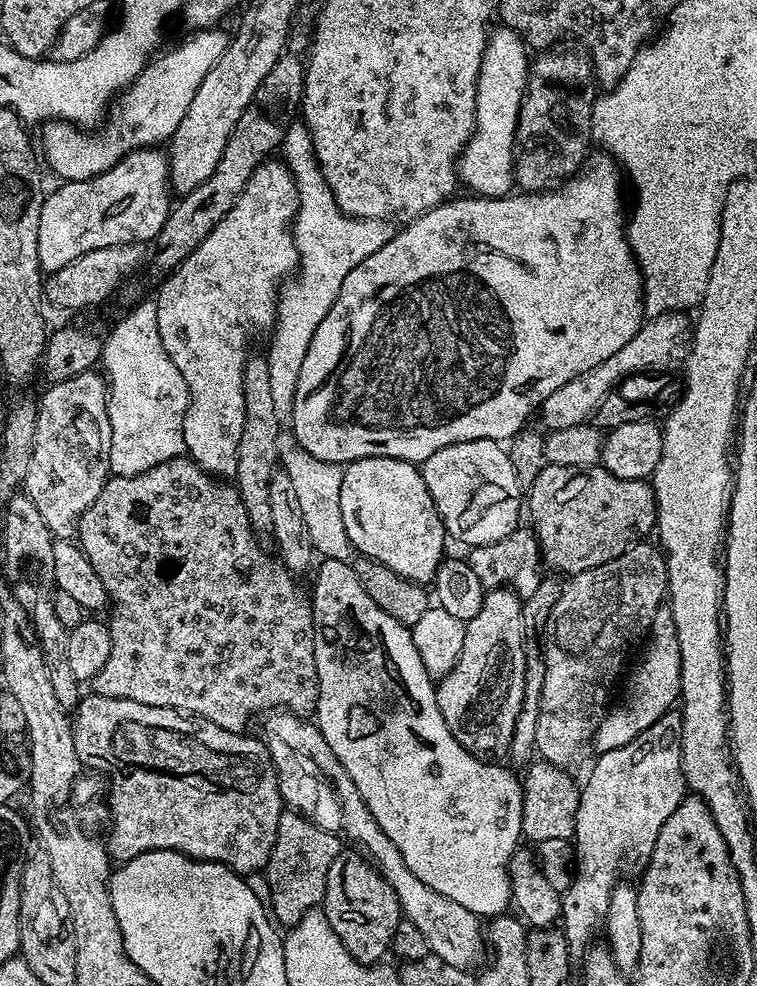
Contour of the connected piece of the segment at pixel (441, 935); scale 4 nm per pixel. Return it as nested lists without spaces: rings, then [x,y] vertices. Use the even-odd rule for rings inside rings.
[[[280,710],[265,720],[268,721],[264,724],[262,739],[270,750],[270,758],[276,767],[280,797],[284,799],[285,805],[291,811],[307,816],[316,827],[339,834],[347,843],[349,840],[352,843],[349,845],[360,850],[368,848],[367,855],[371,863],[388,879],[398,898],[403,919],[414,922],[414,926],[422,930],[431,955],[442,958],[442,962],[450,962],[450,966],[475,969],[480,955],[482,960],[486,952],[486,936],[482,931],[481,917],[466,910],[466,906],[458,906],[458,902],[428,888],[426,882],[419,880],[408,869],[390,838],[386,838],[370,814],[362,794],[358,794],[358,786],[354,786],[350,774],[346,774],[344,767],[336,761],[334,750],[330,750],[326,738],[311,719]]]

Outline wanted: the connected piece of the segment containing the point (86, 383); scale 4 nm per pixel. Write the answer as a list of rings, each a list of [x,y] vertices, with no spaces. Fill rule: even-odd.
[[[89,370],[71,380],[57,381],[38,400],[34,454],[22,488],[38,506],[53,537],[61,540],[71,541],[76,536],[81,514],[102,494],[110,476],[109,385],[99,374]]]

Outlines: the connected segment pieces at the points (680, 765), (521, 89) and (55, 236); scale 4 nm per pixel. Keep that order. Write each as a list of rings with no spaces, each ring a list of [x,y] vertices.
[[[673,710],[665,714],[662,718],[658,718],[658,722],[654,722],[654,726],[650,726],[650,730],[646,730],[642,734],[638,734],[638,738],[634,738],[634,742],[630,742],[626,746],[620,746],[618,750],[610,750],[609,752],[599,753],[595,758],[596,765],[592,768],[592,773],[588,776],[588,781],[583,781],[580,790],[580,801],[578,802],[578,814],[576,815],[576,834],[574,837],[574,845],[576,850],[576,868],[572,885],[562,894],[560,901],[560,920],[562,921],[562,931],[568,948],[574,954],[580,954],[585,951],[593,943],[592,935],[596,931],[601,931],[602,925],[605,923],[608,907],[610,906],[610,894],[614,890],[614,886],[621,879],[620,867],[623,866],[624,860],[640,860],[646,862],[652,856],[654,850],[654,842],[658,842],[658,830],[662,830],[662,826],[666,826],[666,820],[670,818],[670,814],[674,814],[674,810],[678,810],[678,806],[686,799],[686,785],[684,783],[684,748],[680,739],[686,736],[686,720],[679,711]]]
[[[507,26],[493,27],[484,43],[480,58],[480,72],[476,77],[474,103],[474,131],[468,137],[463,152],[458,157],[458,180],[461,185],[473,188],[480,198],[507,196],[514,188],[514,133],[517,131],[517,115],[528,85],[530,55],[521,35]]]
[[[143,150],[122,157],[112,169],[99,172],[88,180],[69,179],[68,184],[47,193],[42,206],[42,218],[38,222],[38,258],[40,267],[51,274],[62,270],[70,262],[106,246],[119,244],[144,244],[157,239],[174,207],[170,191],[170,173],[165,153],[160,150]]]

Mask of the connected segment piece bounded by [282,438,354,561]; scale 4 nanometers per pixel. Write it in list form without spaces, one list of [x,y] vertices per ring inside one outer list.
[[[292,438],[283,441],[282,460],[282,470],[294,484],[299,509],[302,510],[302,519],[309,528],[315,555],[324,560],[351,561],[354,549],[352,543],[348,541],[348,535],[344,529],[342,506],[340,505],[344,468],[338,464],[327,464],[314,458],[309,452],[299,447],[295,439]]]

